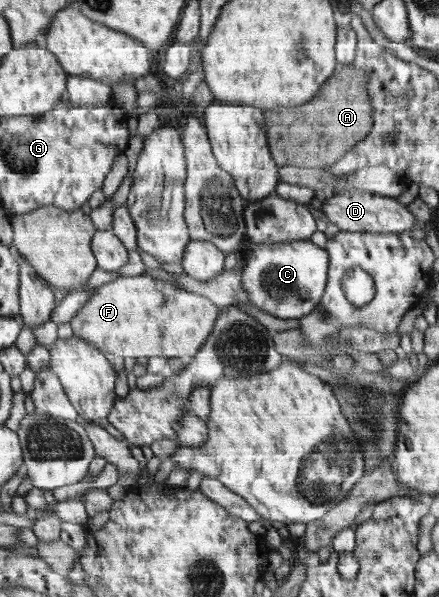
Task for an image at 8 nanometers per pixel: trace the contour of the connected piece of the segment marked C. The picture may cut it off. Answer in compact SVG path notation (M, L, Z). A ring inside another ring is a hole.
M293 240L272 244L249 243L242 252L241 259L245 267L243 285L245 285L245 291L249 291L249 301L264 312L281 319L300 320L313 313L314 309L322 303L328 287L329 268L332 267L332 262L329 261L329 251L326 248L318 247L310 240Z

